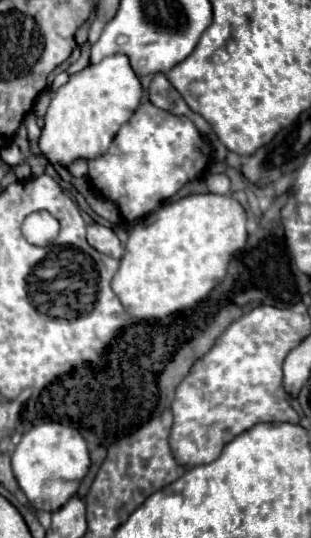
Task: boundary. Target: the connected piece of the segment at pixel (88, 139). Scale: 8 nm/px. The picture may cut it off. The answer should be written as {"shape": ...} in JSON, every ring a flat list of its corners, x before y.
{"shape":[[112,55,96,65,70,75,70,81,56,91,46,115,40,135,40,153,52,165,70,167,78,159,96,159,108,151,120,125,130,119,130,115,140,105,142,85,134,75,126,55]]}

